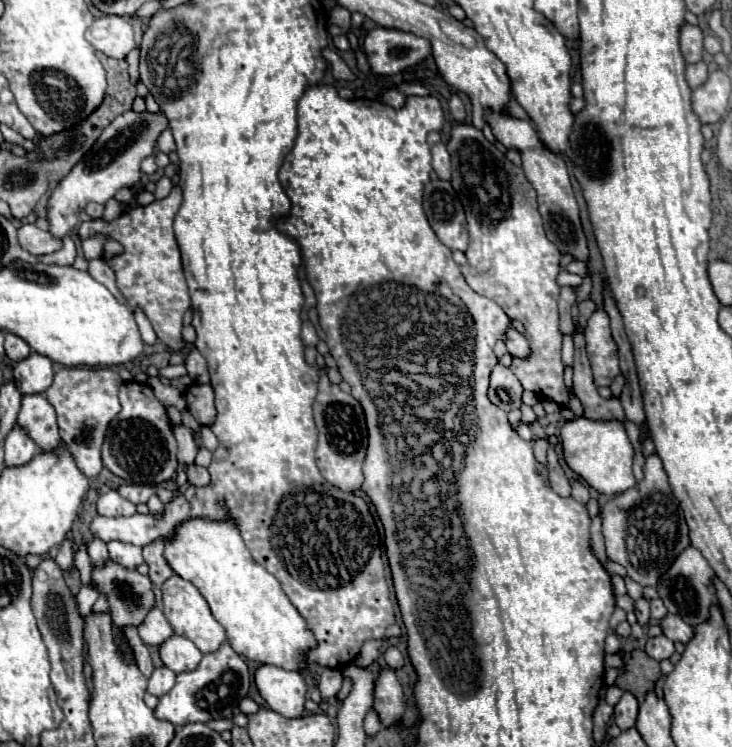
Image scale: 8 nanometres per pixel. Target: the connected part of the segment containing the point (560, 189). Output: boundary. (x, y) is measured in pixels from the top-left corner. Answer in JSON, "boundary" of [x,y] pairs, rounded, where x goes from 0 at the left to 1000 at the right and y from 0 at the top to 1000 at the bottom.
{"boundary":[[[667,150],[667,166],[672,169],[675,182],[691,198],[705,198],[713,206],[713,225],[716,225],[721,244],[730,249],[730,254],[735,260],[735,281],[738,281],[749,321],[757,324],[768,340],[779,340],[784,348],[803,351],[803,327],[801,327],[801,316],[795,311],[790,270],[784,265],[784,254],[779,246],[779,236],[776,236],[776,225],[773,225],[770,212],[762,209],[760,203],[749,201],[743,195],[743,190],[738,187],[735,177],[730,174],[730,169],[719,161]]]}

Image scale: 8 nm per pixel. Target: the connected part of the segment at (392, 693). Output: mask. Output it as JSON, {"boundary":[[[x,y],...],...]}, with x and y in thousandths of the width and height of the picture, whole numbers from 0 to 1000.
{"boundary":[[[519,894],[511,913],[511,950],[525,972],[538,969],[552,956],[549,918],[536,894]]]}

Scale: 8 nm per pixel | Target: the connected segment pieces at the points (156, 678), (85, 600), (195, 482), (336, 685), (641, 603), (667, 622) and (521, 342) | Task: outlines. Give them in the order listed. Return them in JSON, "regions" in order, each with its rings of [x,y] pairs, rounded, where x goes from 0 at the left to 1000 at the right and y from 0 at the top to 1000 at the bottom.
{"regions":[[[[227,892],[210,894],[208,905],[202,908],[202,926],[219,934],[227,926],[232,926],[232,921],[238,918],[238,913],[240,913],[240,902],[232,894],[227,894]]],[[[120,779],[109,787],[109,793],[104,795],[104,803],[107,803],[107,814],[109,814],[109,822],[112,827],[123,822],[128,806],[134,803],[134,787],[128,784],[128,779]]],[[[260,621],[254,627],[254,635],[257,635],[257,648],[260,651],[284,651],[287,648],[287,635],[281,627],[276,624],[268,624],[268,621]]],[[[445,894],[445,897],[440,900],[440,905],[437,905],[434,918],[437,918],[440,932],[443,932],[443,929],[459,932],[459,924],[464,924],[464,918],[467,918],[467,902],[464,902],[464,897]]],[[[880,801],[867,805],[867,822],[870,833],[877,838],[885,838],[888,831],[888,807]]],[[[913,822],[904,833],[902,833],[907,849],[921,857],[921,859],[943,859],[943,854],[948,851],[948,841],[940,838],[929,825]]],[[[694,439],[691,444],[691,466],[694,471],[702,477],[702,479],[721,479],[724,477],[724,463],[721,463],[721,455],[705,444],[702,439]]]]}

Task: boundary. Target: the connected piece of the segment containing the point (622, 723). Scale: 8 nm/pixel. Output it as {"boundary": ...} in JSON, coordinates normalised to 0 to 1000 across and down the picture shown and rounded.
{"boundary":[[[852,926],[847,940],[839,945],[839,961],[844,975],[847,977],[863,975],[869,969],[869,959],[872,959],[872,937],[861,926]]]}

